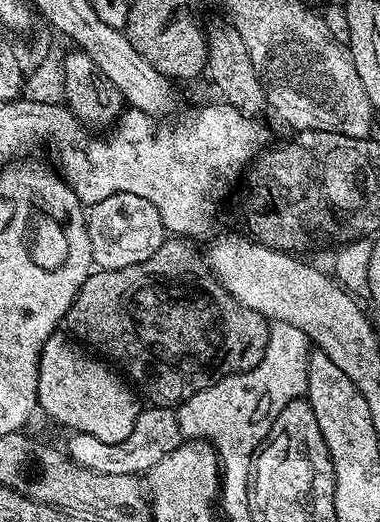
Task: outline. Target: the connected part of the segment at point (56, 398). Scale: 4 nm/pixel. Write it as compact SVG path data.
M65 332L50 335L38 362L39 408L73 432L94 435L106 444L120 443L129 436L142 410L139 396L113 366L88 354L83 344Z

